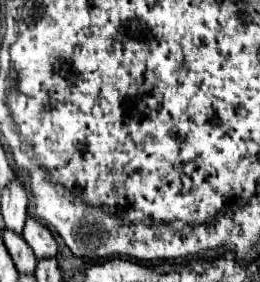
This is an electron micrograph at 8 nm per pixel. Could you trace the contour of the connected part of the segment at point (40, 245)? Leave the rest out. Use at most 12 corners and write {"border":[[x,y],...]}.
{"border":[[28,218],[22,238],[36,260],[54,258],[56,240],[46,226]]}

